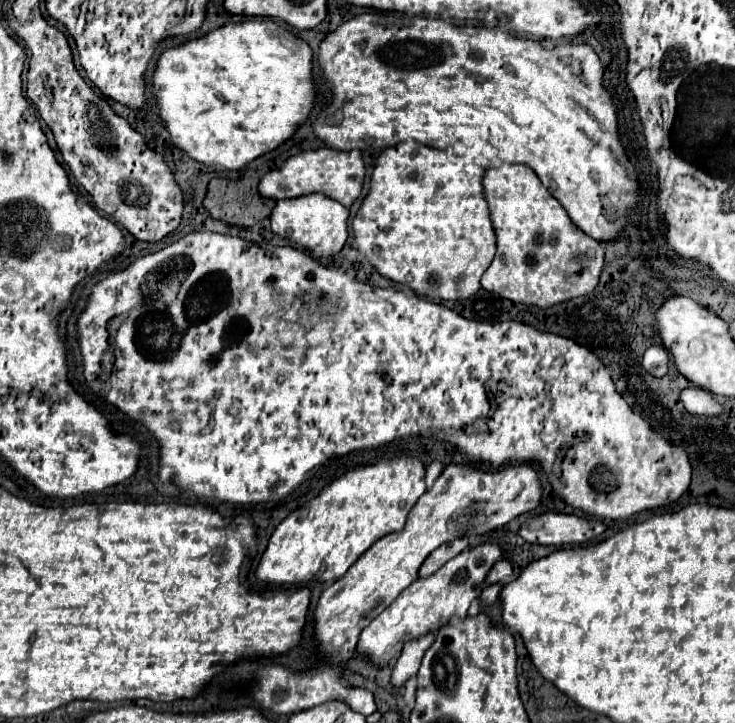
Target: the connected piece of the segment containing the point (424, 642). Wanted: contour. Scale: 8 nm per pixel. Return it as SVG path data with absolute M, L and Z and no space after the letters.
M429 635L429 637L421 637L421 641L411 641L409 645L405 645L405 649L391 673L391 685L395 691L401 689L407 679L417 675L421 659L423 659L425 651L433 645L433 639L435 639L435 635Z

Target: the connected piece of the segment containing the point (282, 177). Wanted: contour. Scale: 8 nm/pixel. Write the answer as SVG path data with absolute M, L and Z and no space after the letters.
M321 147L317 151L303 151L299 155L293 155L281 167L265 173L259 181L259 193L275 201L309 193L323 193L349 207L361 193L363 177L365 165L361 159L361 151L337 151L331 147Z

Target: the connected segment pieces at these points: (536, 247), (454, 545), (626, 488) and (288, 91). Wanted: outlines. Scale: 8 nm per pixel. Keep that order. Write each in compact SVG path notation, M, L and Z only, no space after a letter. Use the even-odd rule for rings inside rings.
M525 165L487 169L483 189L497 237L497 253L481 277L483 289L537 307L551 307L595 289L603 267L603 245L573 225L533 169Z
M455 539L451 543L445 543L441 547L437 547L421 565L419 569L419 577L429 577L433 575L437 569L441 569L449 559L453 559L455 555L459 555L463 549L467 549L467 539Z
M211 231L187 233L165 249L135 259L123 271L101 277L91 287L85 309L77 319L77 343L87 385L95 393L105 395L109 403L121 409L127 417L141 423L157 439L159 481L173 481L173 485L181 486L181 489L191 491L197 497L241 505L253 503L253 499L255 503L281 501L331 458L342 457L358 449L376 448L409 435L427 435L439 441L447 441L457 447L457 451L469 461L489 463L493 469L501 469L513 459L517 463L539 463L553 491L567 505L603 520L627 520L636 513L673 503L687 491L691 481L691 465L685 449L669 445L639 415L631 411L625 399L617 393L607 367L589 349L561 335L541 333L517 321L469 321L443 305L425 301L423 297L407 295L395 289L373 289L365 283L351 281L351 277L345 273L337 273L319 265L300 248L283 246L265 249L261 245L247 243L241 237ZM487 383L495 391L497 409L493 415L491 399L487 397ZM139 389L153 389L153 393L149 393L149 397L139 397ZM581 433L585 433L585 445L575 445L575 437ZM557 457L561 459L559 475L553 471Z
M249 19L227 23L203 37L187 39L165 49L153 71L151 93L173 145L203 165L237 171L287 141L297 125L309 117L317 101L311 67L311 47L285 25L273 19Z

